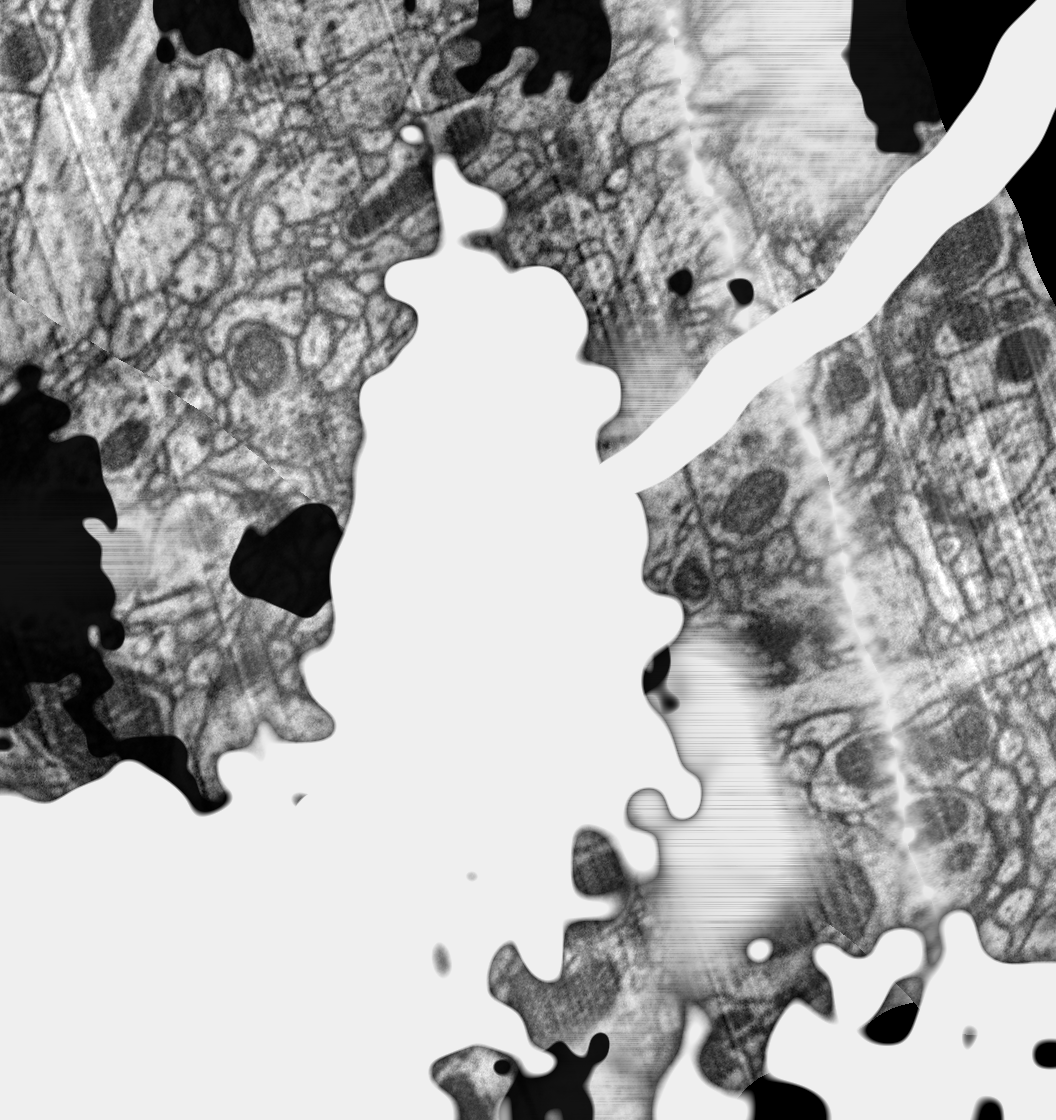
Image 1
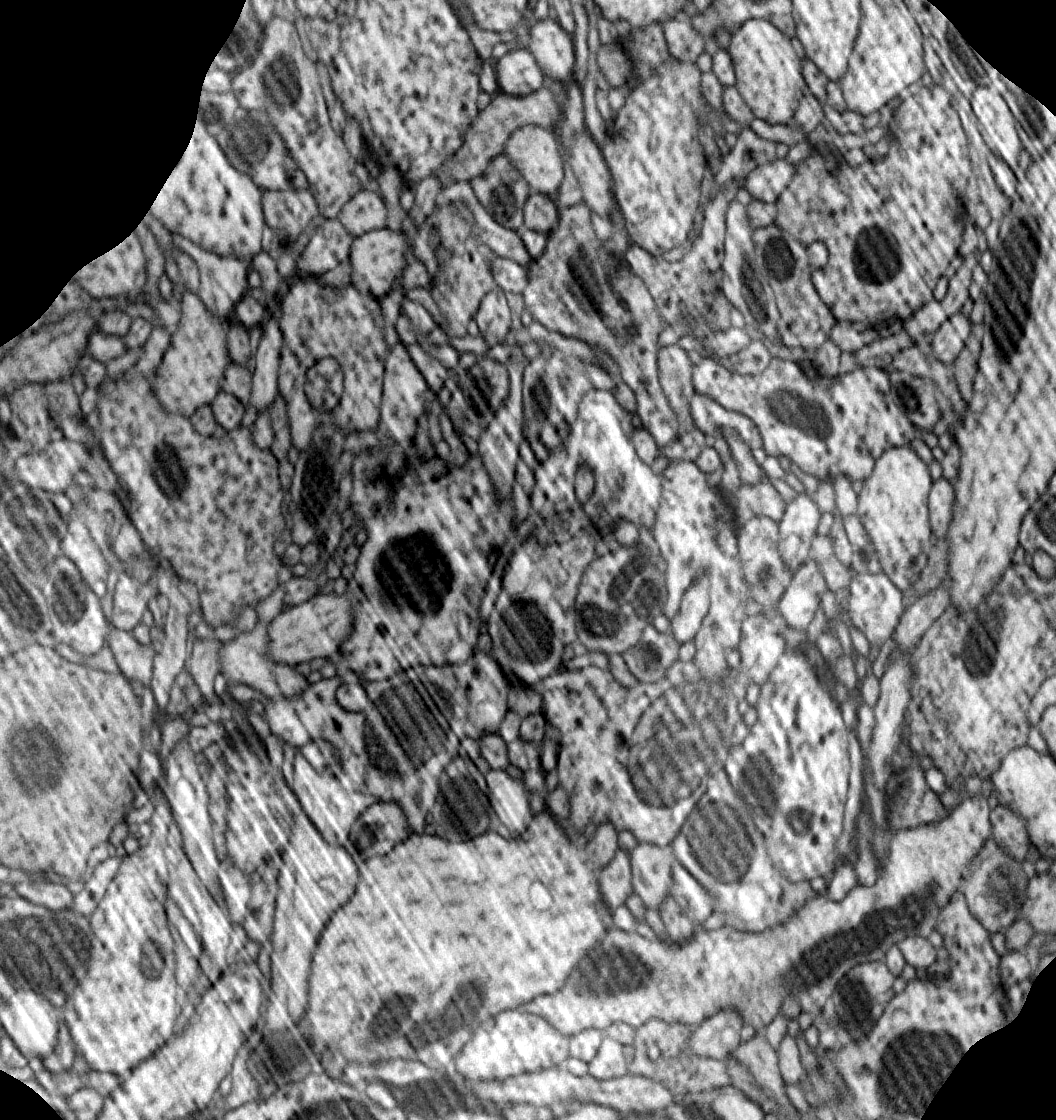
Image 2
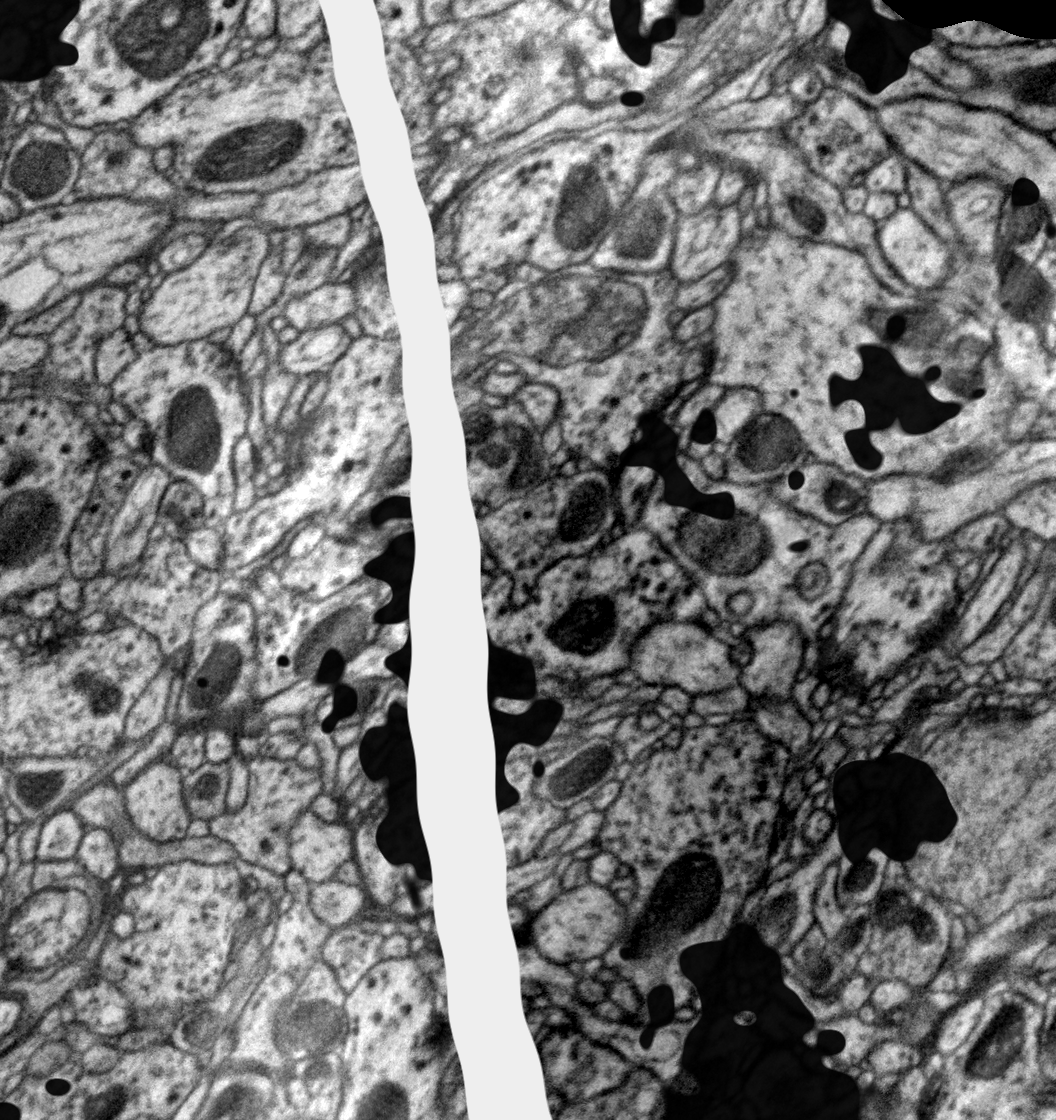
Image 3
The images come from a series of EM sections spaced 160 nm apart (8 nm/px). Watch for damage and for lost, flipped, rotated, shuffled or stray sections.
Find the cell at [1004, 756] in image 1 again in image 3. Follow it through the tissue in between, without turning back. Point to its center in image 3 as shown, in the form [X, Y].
[857, 990]

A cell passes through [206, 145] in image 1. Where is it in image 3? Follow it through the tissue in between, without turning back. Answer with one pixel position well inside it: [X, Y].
[15, 354]

